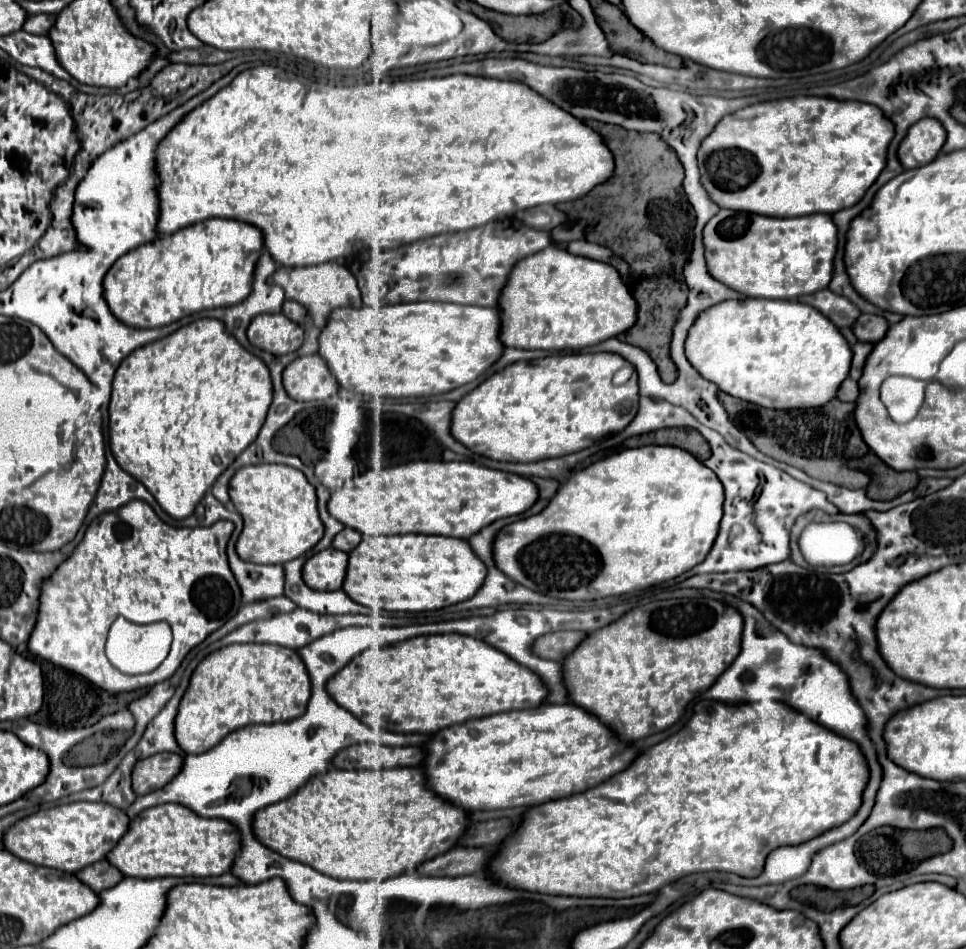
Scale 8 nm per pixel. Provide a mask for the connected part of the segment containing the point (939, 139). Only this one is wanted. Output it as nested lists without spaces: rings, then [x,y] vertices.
[[[922,118],[914,126],[910,126],[908,134],[898,146],[898,160],[902,168],[918,168],[930,164],[940,148],[946,142],[946,132],[936,118]]]

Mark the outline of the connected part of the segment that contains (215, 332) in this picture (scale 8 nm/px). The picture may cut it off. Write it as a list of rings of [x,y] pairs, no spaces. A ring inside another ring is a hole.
[[[200,318],[190,322],[188,326],[178,328],[176,332],[164,336],[162,340],[156,340],[152,344],[146,344],[138,350],[134,350],[130,356],[126,356],[122,360],[122,364],[118,366],[116,374],[114,374],[114,382],[112,382],[112,396],[110,396],[110,406],[108,406],[108,436],[110,436],[110,450],[114,460],[120,464],[122,470],[130,472],[134,478],[138,478],[148,490],[150,494],[156,498],[156,502],[160,504],[160,508],[172,516],[174,520],[182,520],[186,516],[190,516],[196,508],[196,504],[202,500],[202,496],[212,488],[212,484],[216,482],[216,478],[234,462],[234,458],[254,442],[254,438],[258,436],[262,422],[266,418],[266,410],[270,408],[272,402],[272,380],[270,380],[270,372],[266,368],[266,364],[250,354],[248,350],[244,350],[236,338],[230,338],[230,334],[226,334],[224,324],[220,320],[212,320],[212,318]]]

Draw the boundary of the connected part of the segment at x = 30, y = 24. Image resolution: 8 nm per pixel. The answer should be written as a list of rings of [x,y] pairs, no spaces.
[[[34,14],[34,16],[28,16],[28,20],[24,22],[24,30],[32,34],[48,34],[50,24],[54,24],[54,16]]]

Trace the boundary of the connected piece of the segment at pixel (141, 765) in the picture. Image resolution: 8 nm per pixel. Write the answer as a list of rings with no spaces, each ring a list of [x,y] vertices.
[[[162,752],[138,760],[132,768],[132,790],[138,796],[154,792],[164,784],[168,784],[174,778],[174,774],[178,774],[180,768],[182,758],[172,752]]]

